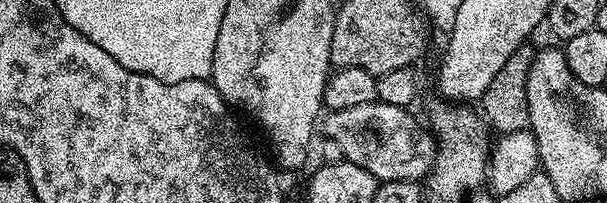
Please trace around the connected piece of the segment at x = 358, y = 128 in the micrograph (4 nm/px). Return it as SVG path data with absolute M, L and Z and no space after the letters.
M385 103L355 105L351 109L329 111L324 116L325 135L337 143L344 158L350 163L367 169L379 181L413 179L413 158L417 155L417 135L409 120L409 111L404 107Z

